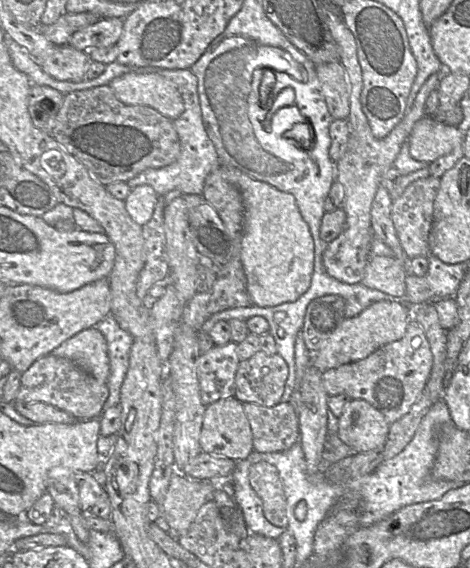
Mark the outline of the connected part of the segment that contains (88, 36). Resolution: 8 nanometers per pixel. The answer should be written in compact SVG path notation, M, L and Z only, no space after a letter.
M101 18L81 28L70 38L68 45L89 52L94 48L116 45L123 32L124 19Z

